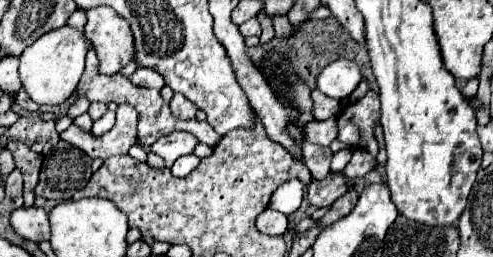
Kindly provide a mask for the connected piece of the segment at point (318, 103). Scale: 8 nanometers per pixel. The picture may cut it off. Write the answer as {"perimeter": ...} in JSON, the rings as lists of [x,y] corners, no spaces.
{"perimeter":[[[315,89],[311,93],[313,100],[313,116],[316,120],[327,120],[334,117],[340,109],[340,101],[329,98]]]}

